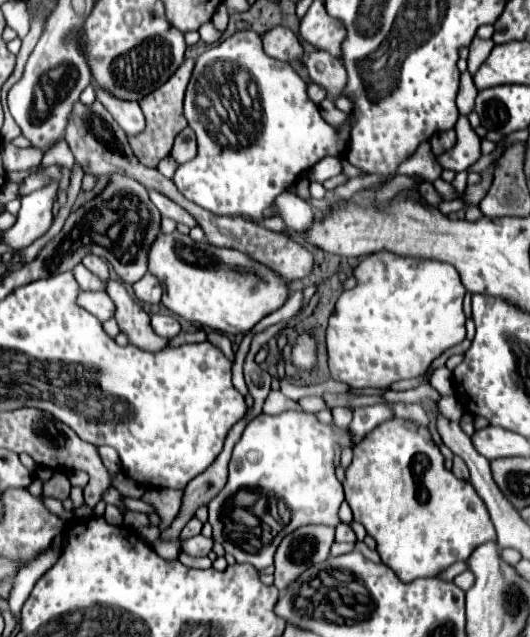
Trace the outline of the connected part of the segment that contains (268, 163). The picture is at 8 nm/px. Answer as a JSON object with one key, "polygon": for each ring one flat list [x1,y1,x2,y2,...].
{"polygon":[[239,30,219,46,205,50,197,60,185,92,185,118,197,136,197,156,181,164,173,182,185,198,219,216,247,216,261,220,263,210,271,206,285,186,295,184,307,168,313,168,325,156,341,156,349,148,349,120,337,130,327,124,319,108,307,98,305,82,291,64,273,60,263,52,261,36,253,30]]}

